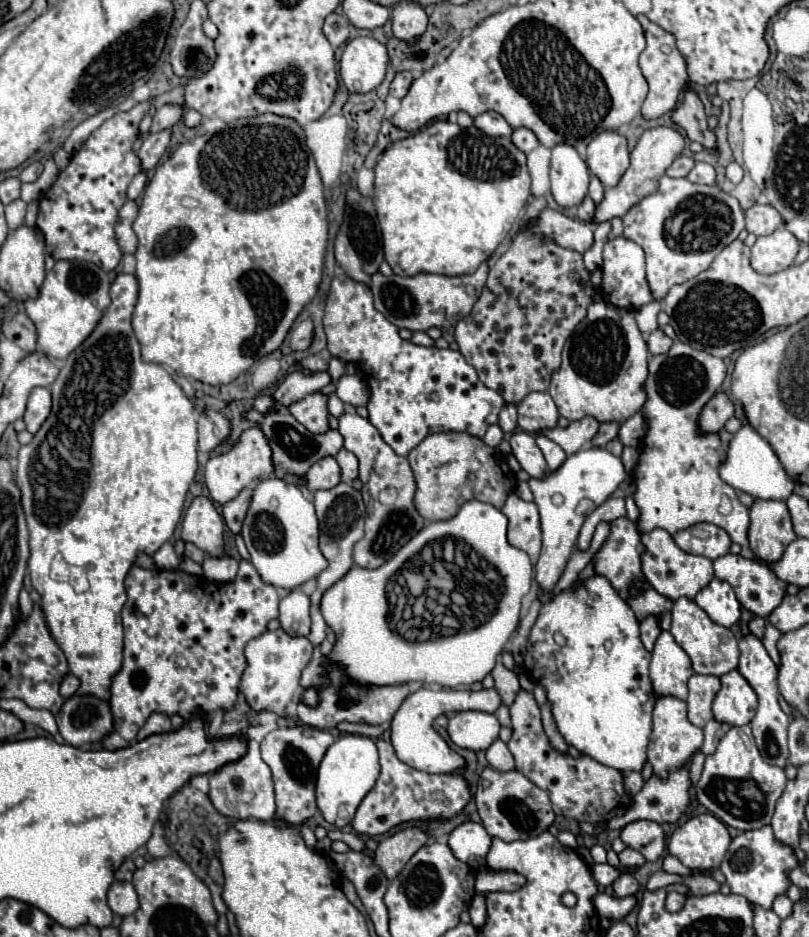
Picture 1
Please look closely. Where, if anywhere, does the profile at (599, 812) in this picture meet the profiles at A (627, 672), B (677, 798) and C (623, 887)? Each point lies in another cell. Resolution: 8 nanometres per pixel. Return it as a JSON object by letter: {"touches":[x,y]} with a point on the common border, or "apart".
{"A":{"touches":[601,763]},"B":{"touches":[624,813]},"C":"apart"}

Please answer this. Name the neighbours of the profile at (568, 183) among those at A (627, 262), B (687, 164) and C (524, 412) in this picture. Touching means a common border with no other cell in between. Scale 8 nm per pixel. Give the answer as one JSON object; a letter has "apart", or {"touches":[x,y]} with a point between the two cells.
{"A":"apart","B":"apart","C":"apart"}

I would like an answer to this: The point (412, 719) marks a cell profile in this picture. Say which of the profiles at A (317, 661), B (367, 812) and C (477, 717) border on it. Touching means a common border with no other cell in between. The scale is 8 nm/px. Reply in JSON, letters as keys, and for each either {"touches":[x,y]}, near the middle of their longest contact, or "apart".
{"A":{"touches":[399,706]},"B":{"touches":[414,767]},"C":{"touches":[472,708]}}

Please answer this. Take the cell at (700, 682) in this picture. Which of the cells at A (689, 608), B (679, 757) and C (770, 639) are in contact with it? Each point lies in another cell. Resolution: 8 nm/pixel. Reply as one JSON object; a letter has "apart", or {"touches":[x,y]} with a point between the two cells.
{"A":{"touches":[706,674]},"B":{"touches":[689,719]},"C":"apart"}

